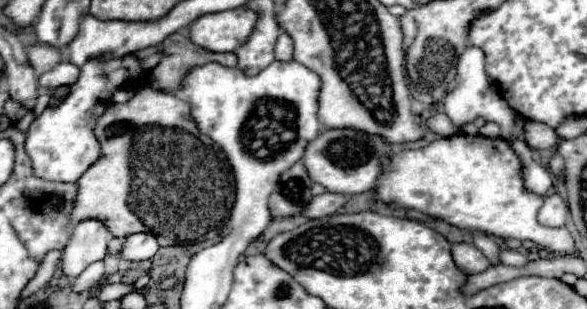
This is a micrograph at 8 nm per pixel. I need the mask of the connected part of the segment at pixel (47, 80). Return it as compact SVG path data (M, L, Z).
M59 62L55 68L39 76L39 86L41 88L57 88L57 86L69 86L73 80L77 80L79 68L71 62Z

